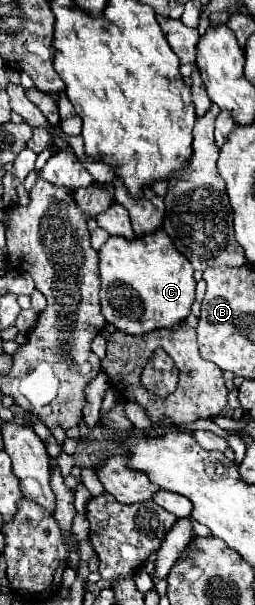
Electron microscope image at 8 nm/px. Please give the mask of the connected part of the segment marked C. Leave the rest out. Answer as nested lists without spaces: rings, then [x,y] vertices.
[[[160,228],[160,232],[150,232],[148,236],[138,236],[134,240],[124,240],[124,236],[110,236],[108,242],[98,252],[100,258],[100,302],[102,314],[108,324],[116,326],[126,334],[144,334],[158,328],[174,328],[186,320],[194,302],[194,268],[188,260],[176,252],[170,236]]]

